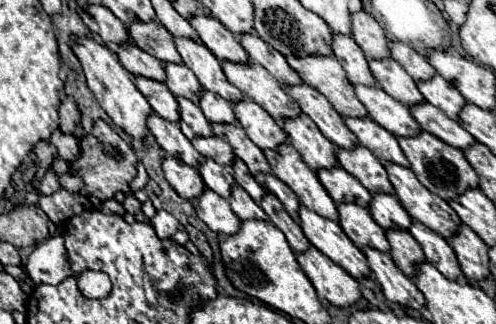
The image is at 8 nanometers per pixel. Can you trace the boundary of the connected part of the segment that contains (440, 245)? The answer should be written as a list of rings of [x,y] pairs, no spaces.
[[[413,221],[413,225],[409,227],[409,233],[421,245],[427,261],[431,265],[435,265],[447,279],[457,279],[461,275],[457,257],[455,257],[453,249],[449,247],[449,243],[441,235],[437,235],[435,231],[431,231],[429,227],[425,227],[419,221]]]

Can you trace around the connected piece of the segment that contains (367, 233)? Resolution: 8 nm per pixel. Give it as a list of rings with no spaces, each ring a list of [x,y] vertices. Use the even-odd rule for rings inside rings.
[[[339,203],[339,225],[345,235],[361,249],[361,247],[375,247],[379,251],[389,251],[389,243],[385,239],[383,229],[373,221],[365,207],[355,203]]]

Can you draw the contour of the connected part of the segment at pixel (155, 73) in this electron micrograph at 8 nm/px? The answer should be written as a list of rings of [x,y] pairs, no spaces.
[[[121,43],[117,49],[117,57],[121,61],[121,65],[133,73],[133,75],[143,75],[147,79],[155,79],[155,81],[165,81],[165,71],[163,71],[163,63],[159,59],[155,59],[153,55],[145,53],[143,49],[139,49],[133,43]]]

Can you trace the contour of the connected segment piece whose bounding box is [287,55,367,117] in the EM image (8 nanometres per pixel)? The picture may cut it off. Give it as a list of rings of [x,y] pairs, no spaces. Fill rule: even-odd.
[[[319,55],[287,57],[287,63],[297,71],[303,83],[323,93],[339,115],[343,117],[365,117],[367,115],[365,107],[355,97],[353,85],[349,83],[343,67],[333,55],[331,57],[319,57]]]

